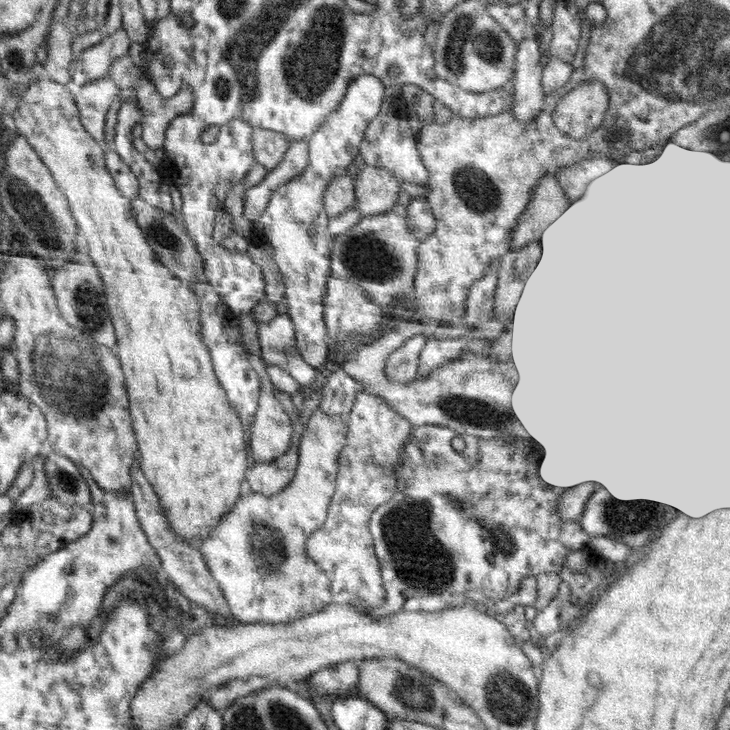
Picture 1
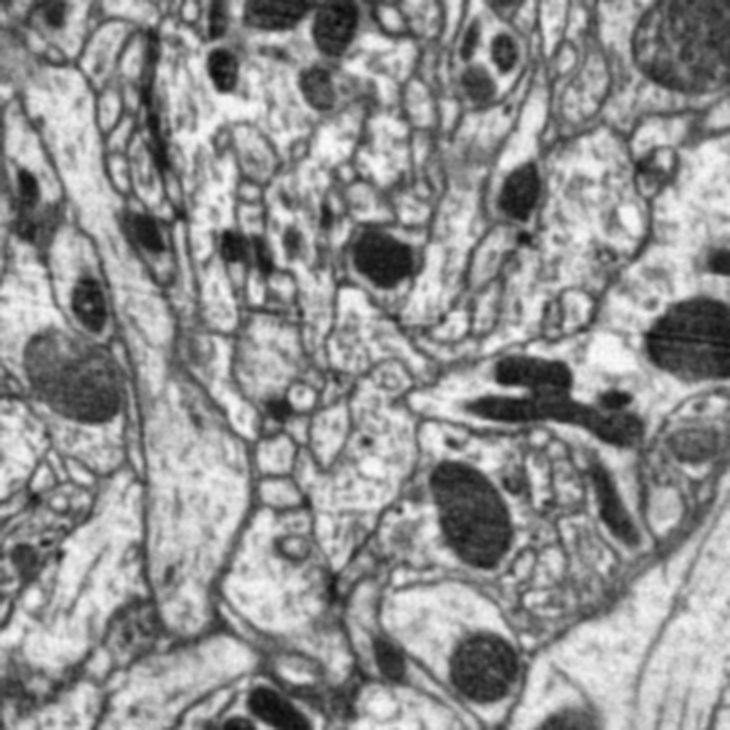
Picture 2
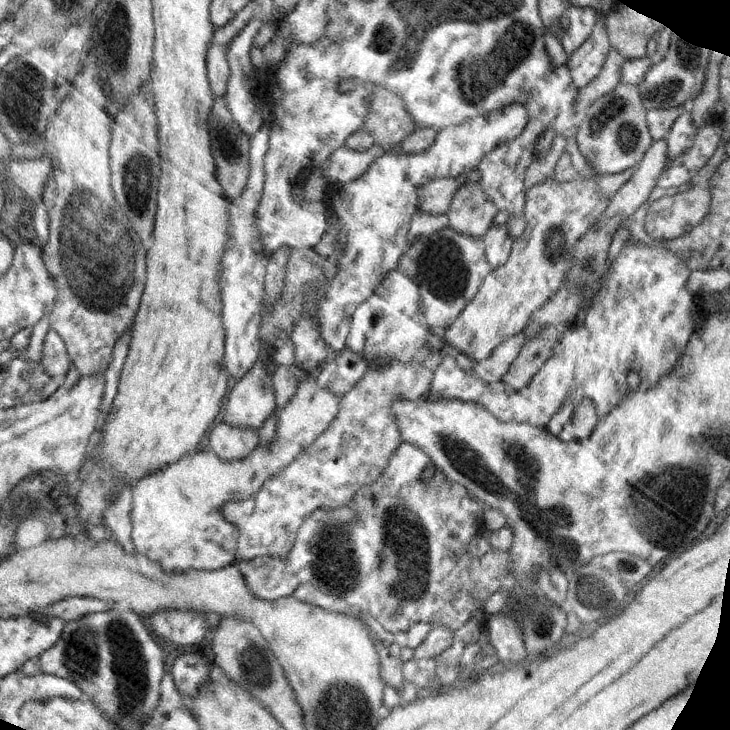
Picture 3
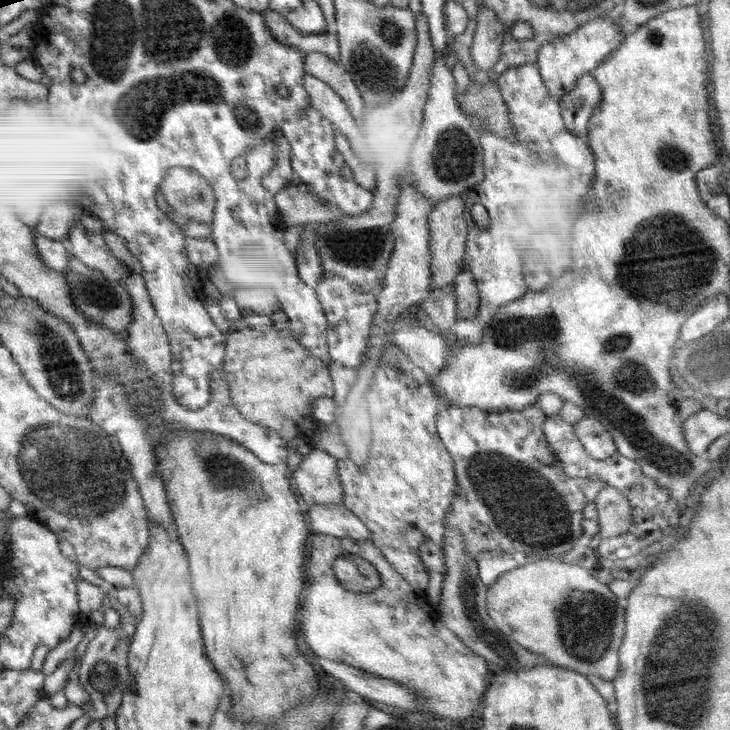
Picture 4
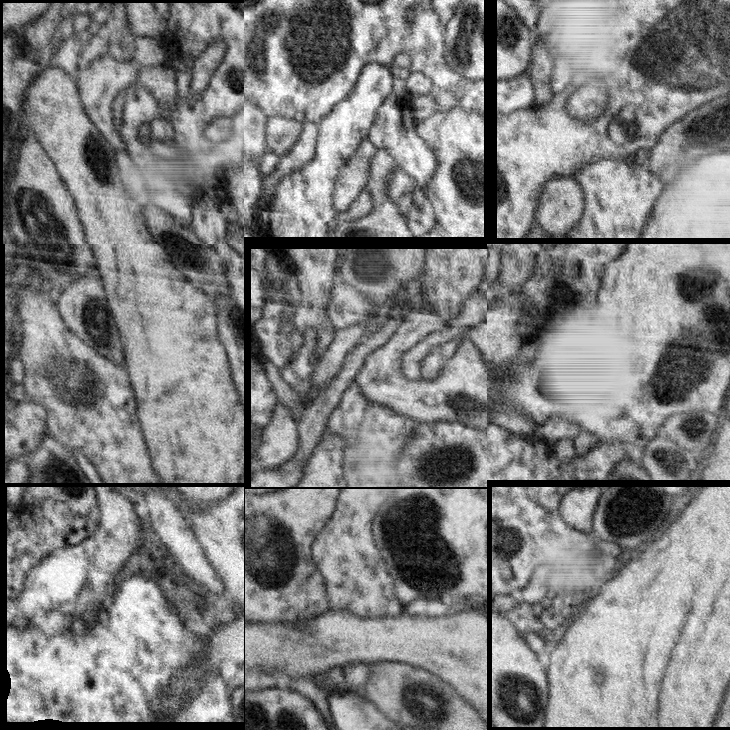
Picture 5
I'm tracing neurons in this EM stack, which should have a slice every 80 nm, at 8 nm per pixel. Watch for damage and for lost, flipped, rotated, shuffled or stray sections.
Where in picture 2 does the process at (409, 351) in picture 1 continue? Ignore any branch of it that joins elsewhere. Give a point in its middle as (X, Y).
(347, 499)

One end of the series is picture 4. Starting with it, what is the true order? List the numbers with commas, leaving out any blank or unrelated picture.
4, 2, 3, 1, 5

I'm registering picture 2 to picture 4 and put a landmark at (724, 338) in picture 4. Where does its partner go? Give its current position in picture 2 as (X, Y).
(723, 425)

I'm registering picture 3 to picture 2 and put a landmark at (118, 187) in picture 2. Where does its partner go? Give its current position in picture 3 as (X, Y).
(205, 73)

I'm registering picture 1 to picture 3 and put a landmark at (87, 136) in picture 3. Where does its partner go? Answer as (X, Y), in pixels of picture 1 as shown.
(28, 282)

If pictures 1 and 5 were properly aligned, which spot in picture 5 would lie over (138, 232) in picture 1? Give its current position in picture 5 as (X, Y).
(142, 236)

